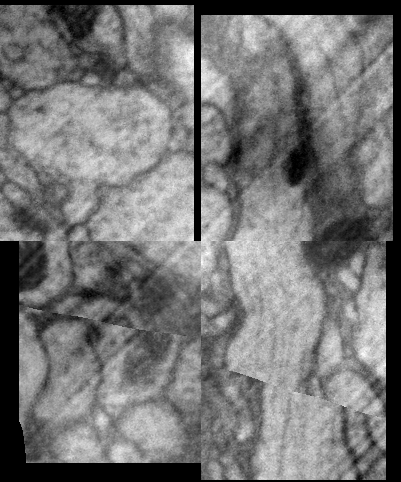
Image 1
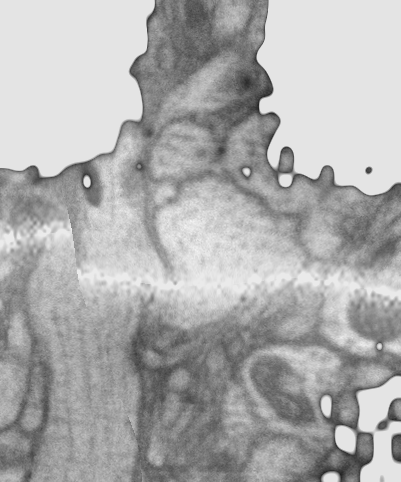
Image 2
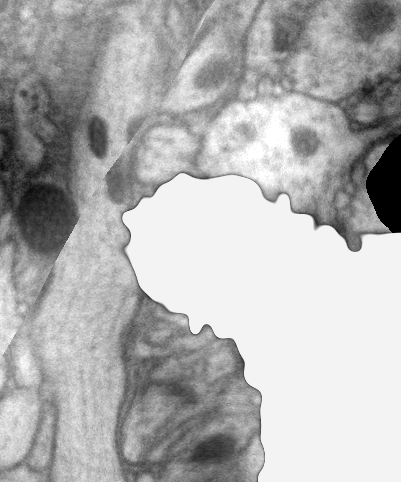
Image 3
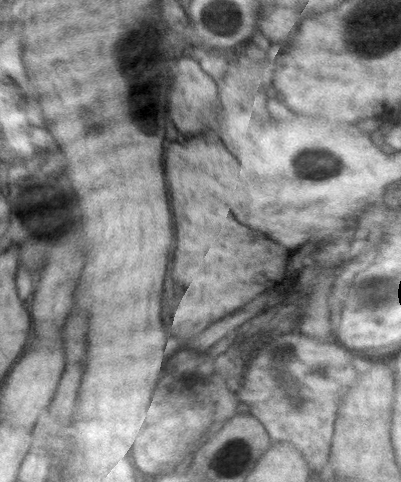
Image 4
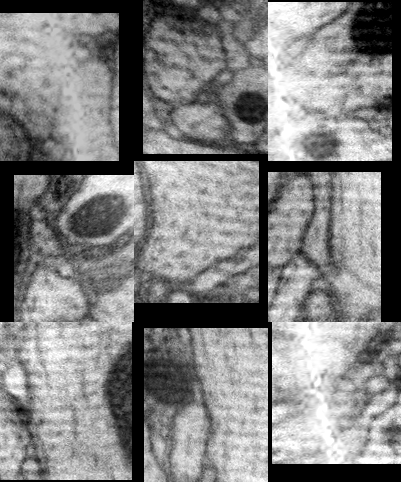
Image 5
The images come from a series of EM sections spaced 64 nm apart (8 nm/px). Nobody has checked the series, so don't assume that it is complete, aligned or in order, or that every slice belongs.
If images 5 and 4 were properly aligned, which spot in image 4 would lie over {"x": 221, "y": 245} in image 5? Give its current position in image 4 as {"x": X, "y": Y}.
{"x": 222, "y": 301}

